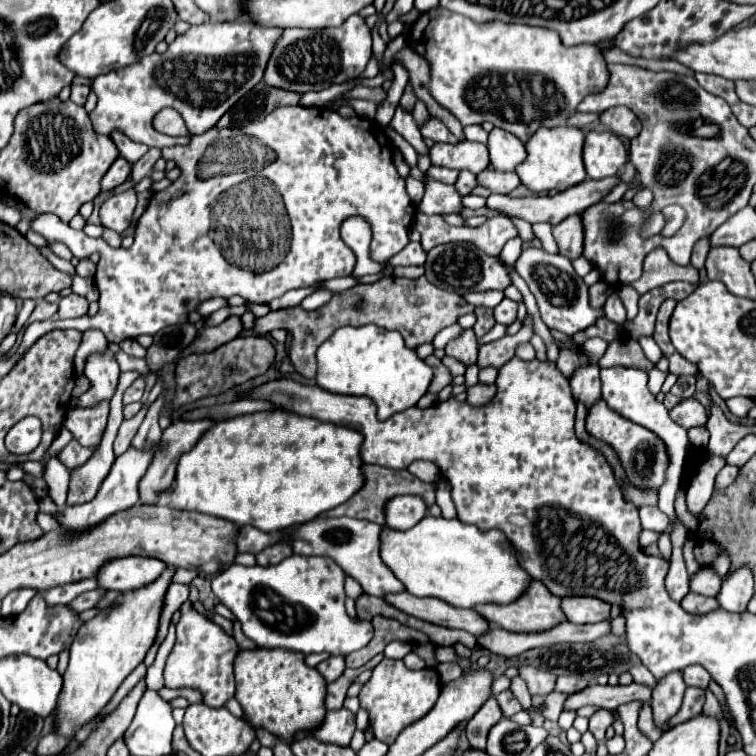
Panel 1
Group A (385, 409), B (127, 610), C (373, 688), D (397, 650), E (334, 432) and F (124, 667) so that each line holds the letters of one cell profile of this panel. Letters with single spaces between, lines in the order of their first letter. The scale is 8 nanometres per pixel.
A
B F
C
D
E

